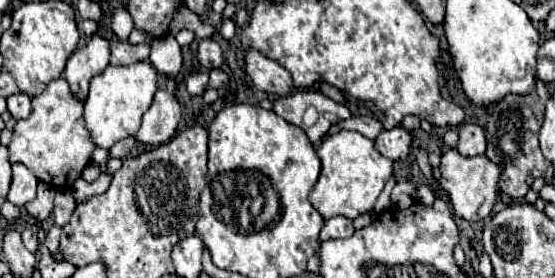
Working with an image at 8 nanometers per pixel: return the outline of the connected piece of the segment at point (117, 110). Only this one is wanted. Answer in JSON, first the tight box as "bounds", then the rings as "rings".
{"bounds":[84,62,156,148],"rings":[[[134,62],[130,66],[110,64],[90,82],[90,94],[84,102],[84,122],[90,138],[98,148],[110,148],[118,140],[134,136],[140,128],[144,112],[150,108],[156,92],[156,70],[150,62]]]}

